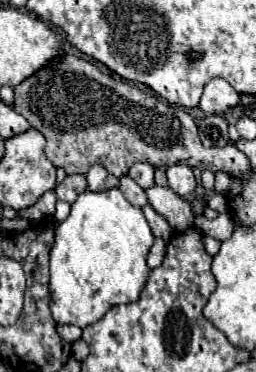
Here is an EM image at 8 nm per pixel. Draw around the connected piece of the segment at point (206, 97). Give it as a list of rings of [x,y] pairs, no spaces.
[[[212,79],[206,83],[198,107],[206,114],[222,114],[240,103],[240,95],[224,79]]]

